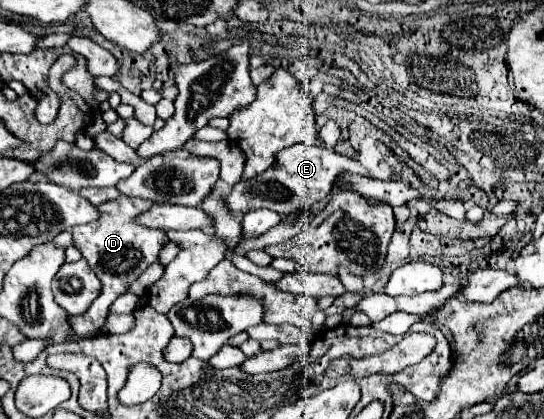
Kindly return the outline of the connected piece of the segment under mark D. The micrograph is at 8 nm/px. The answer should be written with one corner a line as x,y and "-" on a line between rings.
119,196
119,200
109,200
99,204
99,220
93,220
91,224
75,226
71,228
73,244
83,254
83,258
89,262
91,270
99,276
101,292
89,306
89,310
81,316
71,316
71,328
79,338
93,338
103,332
103,324
107,320
107,308
111,302
127,290
127,286
153,262
159,258
159,250
163,244
169,242
167,232
159,228
143,228
143,224
137,224
135,216
139,212
147,212
151,208
151,200
139,200
129,196

